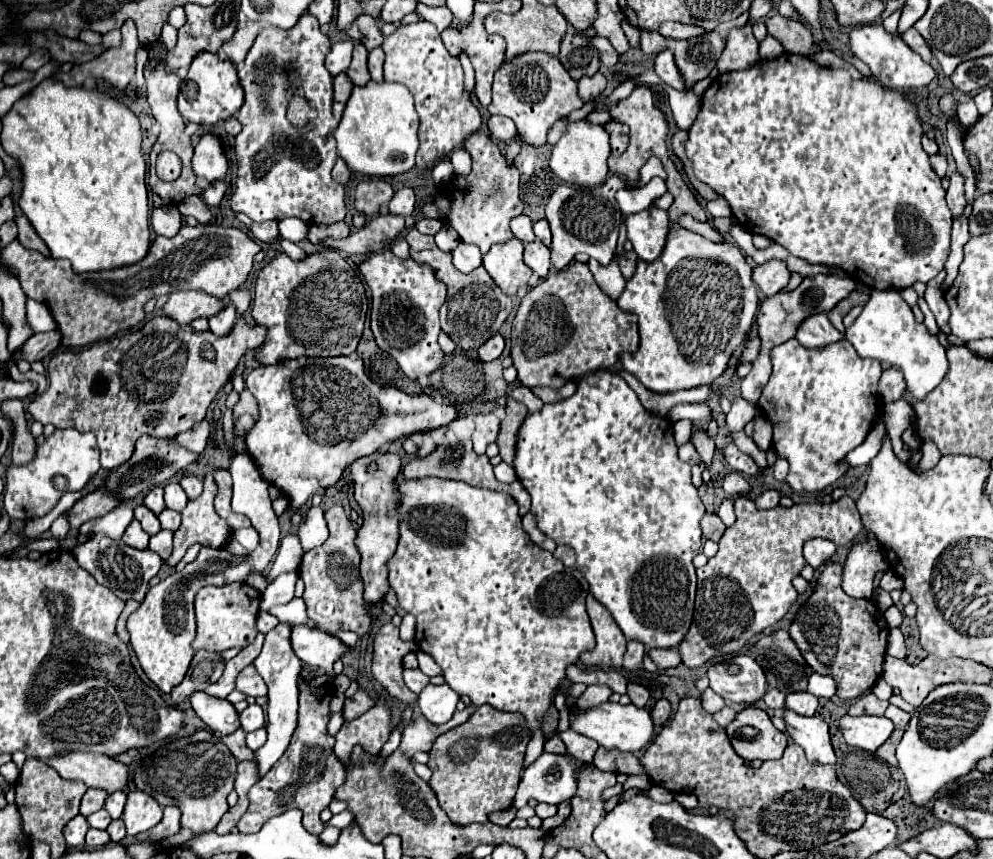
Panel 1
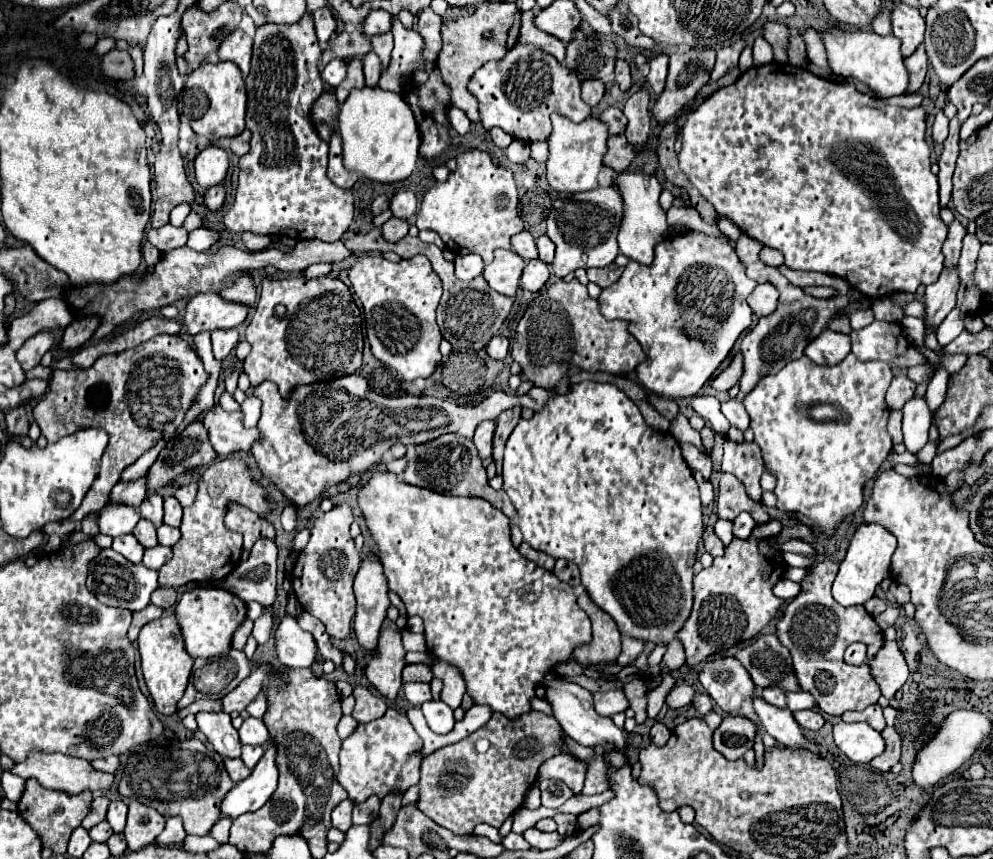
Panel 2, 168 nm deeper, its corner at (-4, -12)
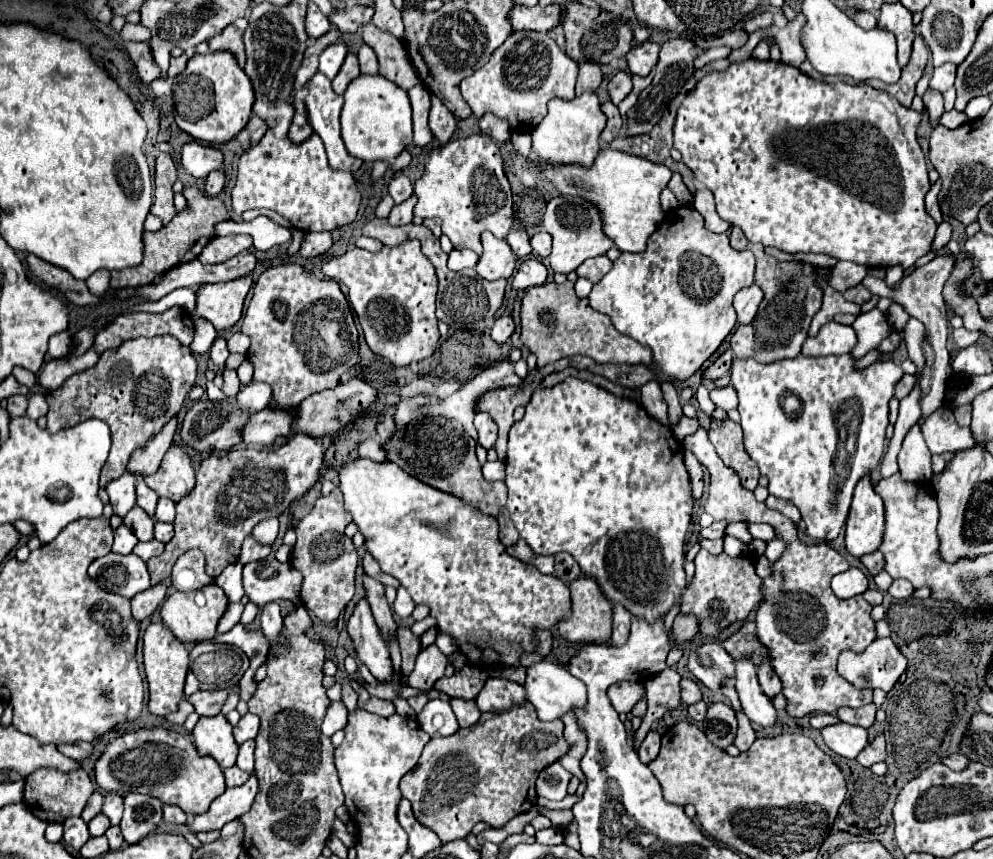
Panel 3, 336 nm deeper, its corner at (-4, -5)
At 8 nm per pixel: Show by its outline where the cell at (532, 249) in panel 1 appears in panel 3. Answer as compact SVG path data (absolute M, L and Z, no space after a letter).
M529 258L519 266L519 270L513 278L513 288L527 290L531 286L541 286L541 284L545 284L545 278L547 278L547 268L539 260Z

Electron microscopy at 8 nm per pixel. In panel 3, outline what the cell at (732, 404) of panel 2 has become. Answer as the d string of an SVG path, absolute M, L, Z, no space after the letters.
M733 386L711 390L711 400L723 410L737 410L737 392Z

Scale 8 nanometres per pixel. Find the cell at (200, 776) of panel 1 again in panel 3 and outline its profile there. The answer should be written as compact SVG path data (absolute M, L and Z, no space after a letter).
M141 728L141 730L123 734L121 738L113 740L95 764L95 780L97 780L99 788L103 788L107 792L117 792L121 796L125 796L129 790L149 794L149 796L159 798L163 804L179 806L183 812L187 812L191 816L207 812L213 798L223 794L225 788L227 788L223 770L213 760L213 756L201 756L197 746L187 736L183 736L179 732L173 732L173 730L165 730L165 728Z

